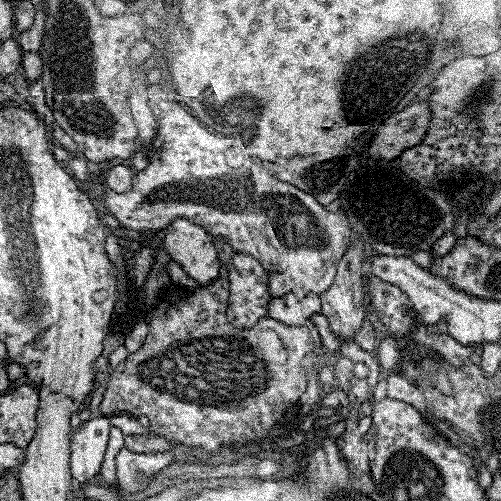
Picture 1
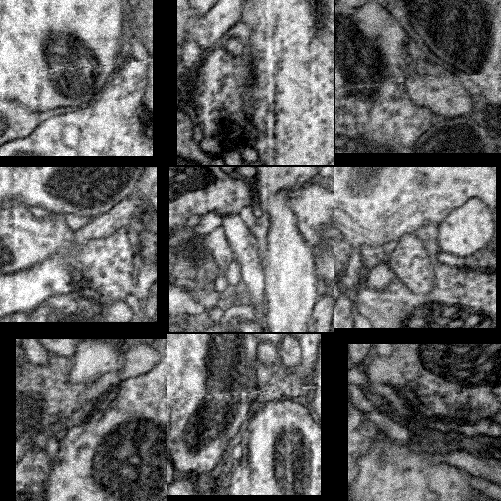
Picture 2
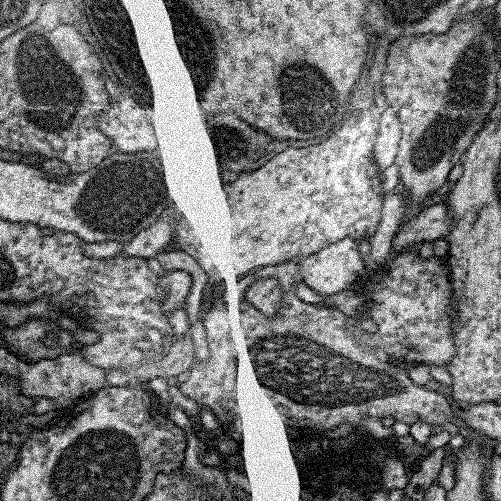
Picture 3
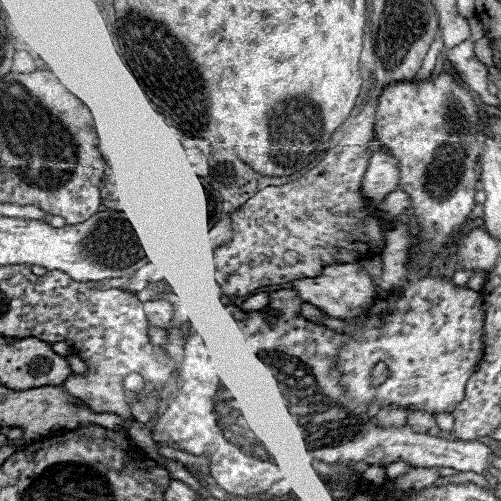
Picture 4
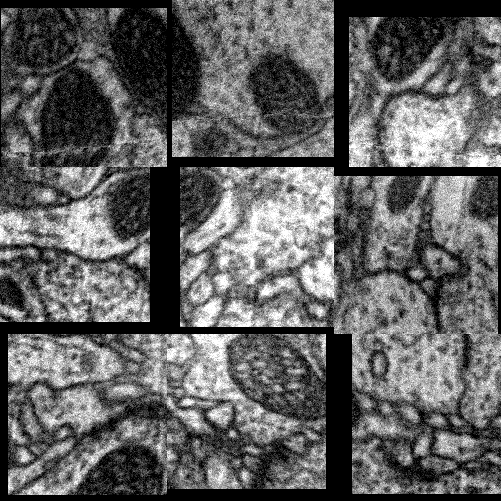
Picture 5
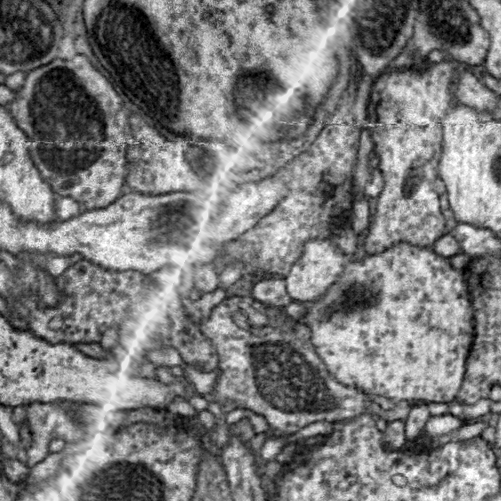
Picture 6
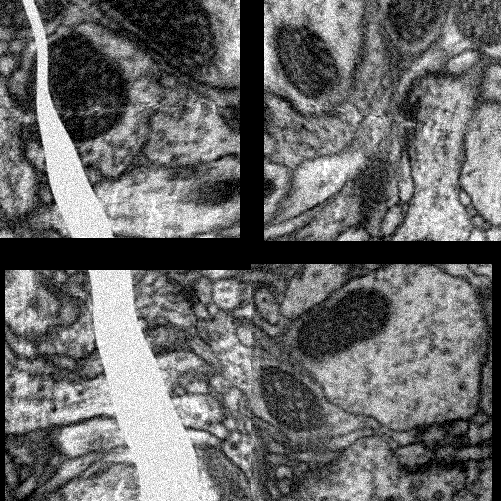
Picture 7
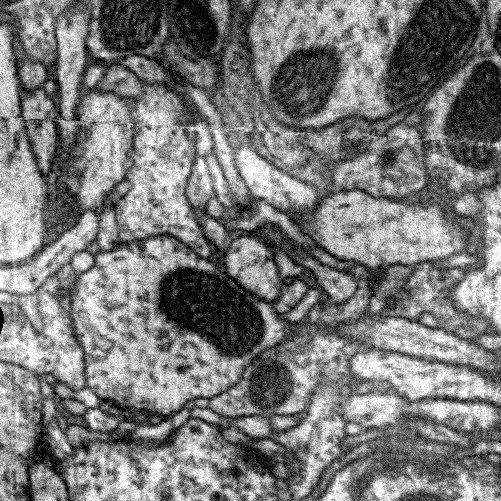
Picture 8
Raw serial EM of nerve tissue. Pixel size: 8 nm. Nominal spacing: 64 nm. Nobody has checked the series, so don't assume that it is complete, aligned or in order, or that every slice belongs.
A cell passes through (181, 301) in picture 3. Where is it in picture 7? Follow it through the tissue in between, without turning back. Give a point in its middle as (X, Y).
(227, 294)

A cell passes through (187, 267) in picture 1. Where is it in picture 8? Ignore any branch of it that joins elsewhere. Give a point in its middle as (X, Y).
(248, 261)

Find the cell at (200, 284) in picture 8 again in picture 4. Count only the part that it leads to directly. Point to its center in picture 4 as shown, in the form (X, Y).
(433, 336)

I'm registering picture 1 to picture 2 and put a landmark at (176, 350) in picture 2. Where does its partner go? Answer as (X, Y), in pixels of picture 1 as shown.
(121, 51)

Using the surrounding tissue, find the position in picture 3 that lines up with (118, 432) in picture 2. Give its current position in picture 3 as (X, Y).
(84, 442)

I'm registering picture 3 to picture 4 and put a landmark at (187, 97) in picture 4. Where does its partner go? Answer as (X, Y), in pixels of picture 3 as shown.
(192, 52)

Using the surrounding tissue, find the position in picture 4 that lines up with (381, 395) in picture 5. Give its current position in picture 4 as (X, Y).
(368, 409)

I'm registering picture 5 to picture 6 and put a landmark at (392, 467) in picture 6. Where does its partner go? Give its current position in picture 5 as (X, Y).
(402, 483)

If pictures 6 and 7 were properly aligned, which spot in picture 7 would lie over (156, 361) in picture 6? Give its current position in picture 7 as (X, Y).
(178, 378)

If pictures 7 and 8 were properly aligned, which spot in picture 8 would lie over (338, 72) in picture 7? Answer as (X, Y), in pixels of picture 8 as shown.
(266, 96)

